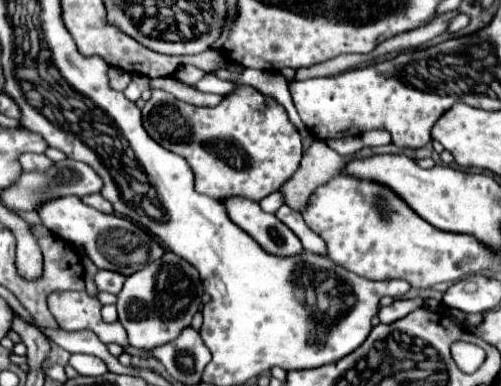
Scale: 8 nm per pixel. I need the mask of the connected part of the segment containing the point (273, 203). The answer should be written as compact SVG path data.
M275 192L275 194L269 194L267 198L263 198L259 204L261 204L261 208L263 208L265 212L275 214L275 212L285 204L285 200L283 200L283 194L281 194L281 192Z

